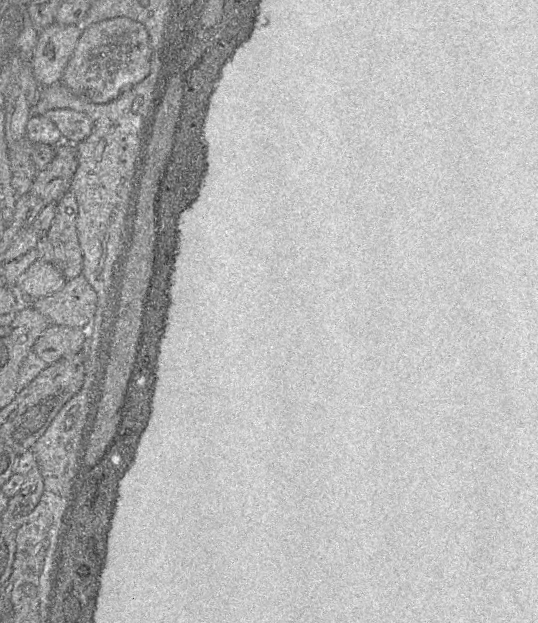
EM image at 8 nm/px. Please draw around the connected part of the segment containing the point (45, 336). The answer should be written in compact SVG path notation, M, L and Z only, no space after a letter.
M50 325L38 338L34 351L48 365L81 353L87 345L87 330Z

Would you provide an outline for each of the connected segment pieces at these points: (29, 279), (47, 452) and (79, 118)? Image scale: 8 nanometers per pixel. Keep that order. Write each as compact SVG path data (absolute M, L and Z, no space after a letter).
M37 260L22 276L16 289L21 295L22 306L32 306L33 301L59 291L66 283L66 278L53 263Z
M84 377L81 389L61 408L44 435L31 450L37 459L45 490L66 499L69 499L72 494L72 486L80 468L90 389L90 384L86 383L87 377Z
M55 109L47 111L43 116L57 126L63 136L63 140L69 143L78 144L92 132L92 121L82 112Z

